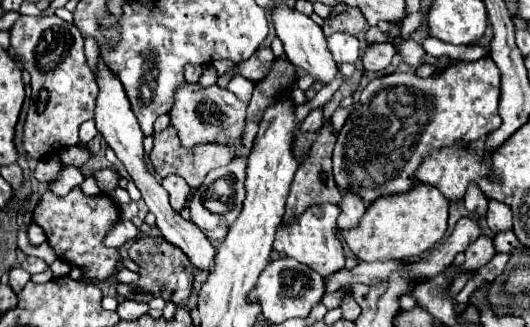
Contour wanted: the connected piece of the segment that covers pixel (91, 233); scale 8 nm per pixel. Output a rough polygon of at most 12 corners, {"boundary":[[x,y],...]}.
{"boundary":[[47,191],[33,211],[59,259],[115,275],[103,239],[119,209],[105,193]]}

